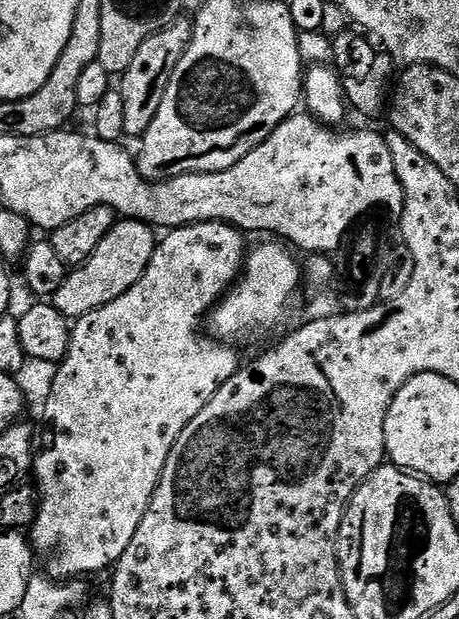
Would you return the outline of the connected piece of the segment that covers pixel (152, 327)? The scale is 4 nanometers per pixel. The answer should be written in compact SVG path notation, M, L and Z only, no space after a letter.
M193 223L187 227L175 227L169 233L163 234L160 242L152 253L152 261L148 261L148 269L128 293L116 297L108 305L82 315L73 324L70 332L68 353L62 362L57 364L54 380L50 383L50 392L46 395L46 404L42 407L42 424L36 427L36 454L32 459L32 480L38 497L38 512L32 526L28 531L28 538L35 550L46 555L45 574L55 581L77 580L79 577L91 577L97 571L113 568L119 557L132 545L132 537L136 537L136 529L140 529L140 521L154 496L154 490L162 476L164 465L180 437L180 433L212 401L215 393L237 373L240 366L238 355L233 351L231 344L219 341L204 333L204 320L214 309L214 304L230 290L232 284L239 278L243 270L248 246L244 240L243 232L228 223Z

